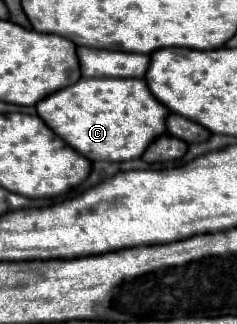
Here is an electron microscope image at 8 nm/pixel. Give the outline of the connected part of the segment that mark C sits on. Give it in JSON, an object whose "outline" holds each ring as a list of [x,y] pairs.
{"outline":[[[80,79],[76,85],[68,85],[66,89],[60,89],[52,93],[50,97],[44,97],[44,101],[36,103],[38,117],[52,127],[52,131],[72,145],[80,155],[84,155],[90,161],[130,161],[144,153],[144,149],[154,141],[160,133],[164,133],[164,117],[168,115],[168,109],[148,93],[148,85],[144,85],[144,79]]]}

